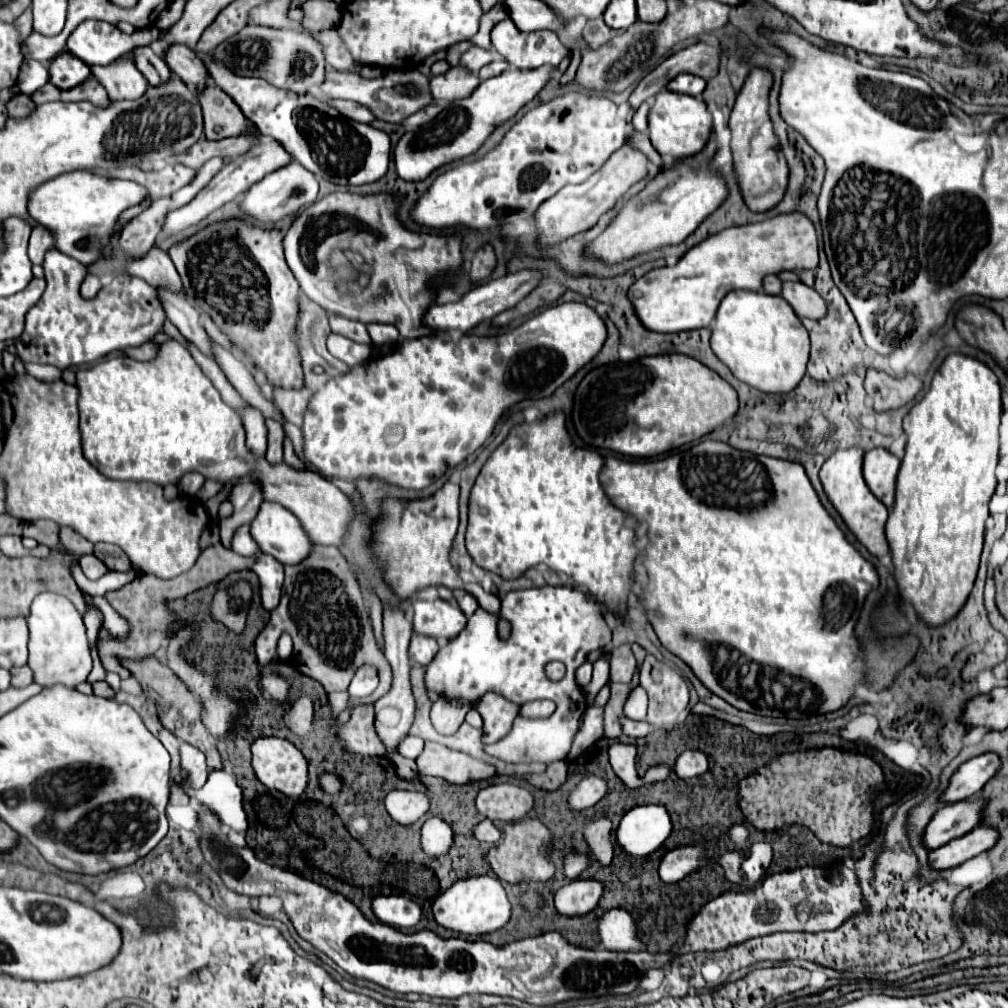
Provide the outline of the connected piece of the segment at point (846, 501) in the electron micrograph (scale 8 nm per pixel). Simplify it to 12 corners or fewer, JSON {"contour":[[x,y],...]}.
{"contour":[[861,447],[835,451],[819,479],[855,537],[889,551],[887,507],[863,479]]}

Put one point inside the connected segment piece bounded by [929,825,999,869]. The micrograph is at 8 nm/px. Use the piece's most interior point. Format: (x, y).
(983, 837)

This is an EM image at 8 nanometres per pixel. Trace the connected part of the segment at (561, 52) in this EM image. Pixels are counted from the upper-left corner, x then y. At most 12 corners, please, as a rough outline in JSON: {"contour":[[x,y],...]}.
{"contour":[[511,19],[491,43],[519,69],[557,67],[569,49],[553,31],[523,33]]}

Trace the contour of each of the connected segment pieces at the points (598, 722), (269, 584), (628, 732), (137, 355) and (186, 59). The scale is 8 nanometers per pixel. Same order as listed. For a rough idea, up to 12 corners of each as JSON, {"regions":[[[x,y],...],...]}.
{"regions":[[[603,707],[587,709],[569,757],[603,737]],[[261,553],[253,571],[261,603],[273,611],[281,599],[283,565]],[[623,717],[623,735],[645,737],[651,733],[647,721],[631,721]],[[149,341],[124,349],[127,357],[138,361],[155,358],[158,344]],[[183,45],[167,51],[169,69],[197,93],[207,87],[207,65]]]}

